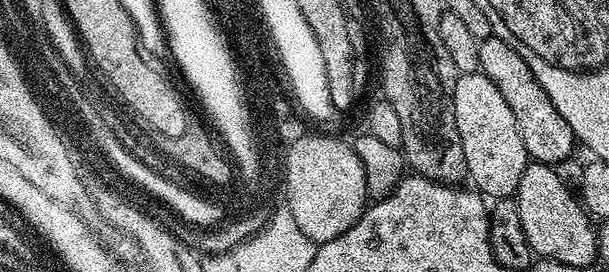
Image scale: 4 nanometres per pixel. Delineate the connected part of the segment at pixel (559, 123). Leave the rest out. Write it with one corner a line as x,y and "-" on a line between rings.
491,35
480,41
478,46
479,70
503,94
503,102
511,106
511,114
515,114
515,126
519,126
519,138
523,138
523,146
527,150
530,161
550,166
561,166
561,163
573,152
575,137
571,126
567,126
567,118
555,110
555,102
539,86
535,74
531,74
531,66
515,50
515,46
507,46
503,38

